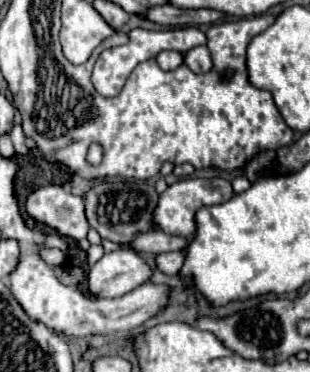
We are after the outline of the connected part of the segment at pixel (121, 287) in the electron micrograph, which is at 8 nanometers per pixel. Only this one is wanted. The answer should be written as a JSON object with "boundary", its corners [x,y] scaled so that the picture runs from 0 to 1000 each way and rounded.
{"boundary":[[[387,667],[335,683],[277,731],[284,785],[310,801],[374,801],[394,796],[484,747],[477,710],[426,672]]]}

